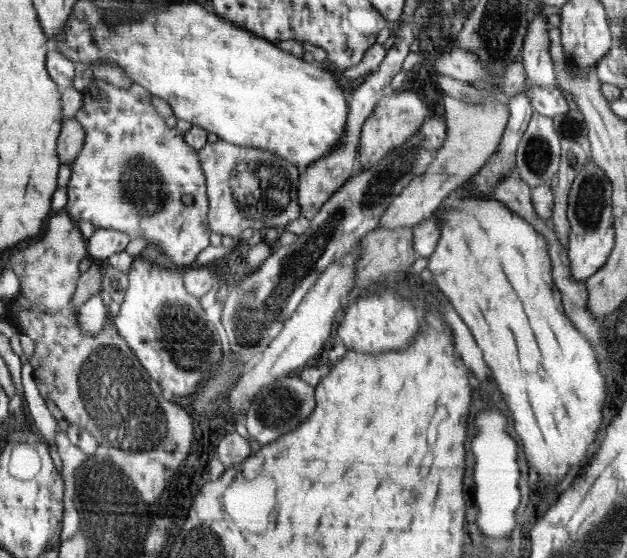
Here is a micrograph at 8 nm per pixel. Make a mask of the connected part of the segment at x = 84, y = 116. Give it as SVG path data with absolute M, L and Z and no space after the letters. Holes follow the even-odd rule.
M93 77L90 85L82 90L83 103L74 118L83 126L85 130L84 145L81 152L77 154L75 160L70 164L71 176L66 186L68 193L68 202L65 211L71 214L76 220L85 220L95 225L96 228L113 229L126 233L130 239L137 237L145 237L149 243L156 244L165 255L171 259L175 267L189 267L194 265L196 257L209 245L209 235L211 228L209 224L209 194L206 190L206 174L202 170L202 160L199 157L198 151L187 145L184 133L177 128L167 127L165 119L159 117L159 113L153 109L151 105L152 93L149 93L142 85L133 83L128 89L118 88ZM183 195L193 195L193 203L185 205L183 203Z

